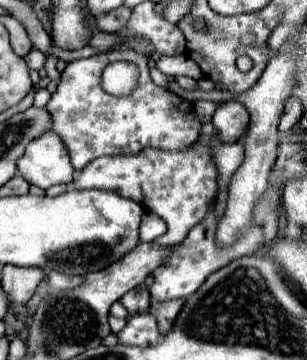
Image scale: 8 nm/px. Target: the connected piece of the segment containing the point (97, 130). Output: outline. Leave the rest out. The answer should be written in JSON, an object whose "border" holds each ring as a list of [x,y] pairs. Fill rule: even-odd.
{"border":[[[111,50],[105,54],[69,62],[61,74],[57,92],[47,104],[47,110],[53,116],[53,130],[67,146],[71,164],[77,172],[99,156],[137,154],[147,146],[171,150],[189,146],[199,140],[203,126],[193,110],[193,104],[171,94],[167,88],[157,86],[149,76],[147,60],[133,50]],[[121,60],[133,62],[139,68],[137,88],[129,96],[107,94],[101,86],[101,74],[107,64]]]}

